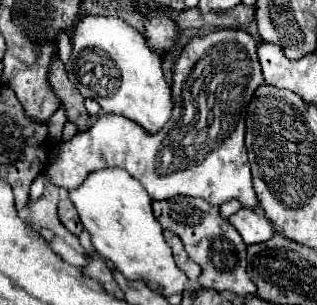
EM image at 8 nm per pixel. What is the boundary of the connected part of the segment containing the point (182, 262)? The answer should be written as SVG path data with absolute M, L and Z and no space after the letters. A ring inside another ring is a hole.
M164 232L164 240L170 244L170 248L172 248L172 252L174 252L176 266L178 266L182 272L186 272L190 280L198 280L200 274L202 274L202 270L200 270L200 266L198 266L194 260L188 258L188 254L186 254L180 238L178 238L176 234L172 234L172 232Z

